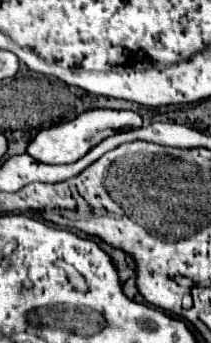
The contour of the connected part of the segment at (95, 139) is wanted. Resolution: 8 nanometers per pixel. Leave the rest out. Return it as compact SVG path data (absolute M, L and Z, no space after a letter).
M95 108L95 110L87 110L87 112L79 114L71 122L51 126L51 128L43 128L29 142L27 154L31 154L37 162L45 162L45 164L71 164L71 162L77 162L79 158L83 158L91 148L95 148L101 140L109 138L111 134L131 130L131 128L139 128L139 126L143 126L143 120L141 120L141 116L137 112Z

